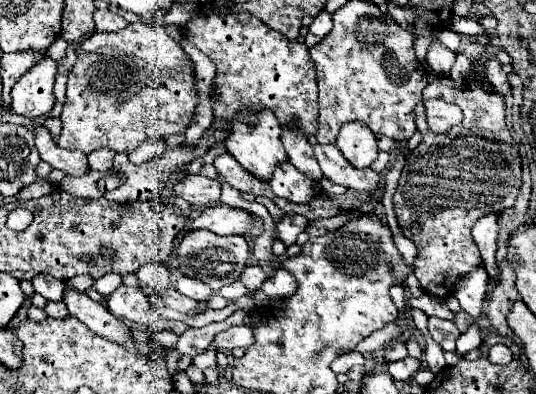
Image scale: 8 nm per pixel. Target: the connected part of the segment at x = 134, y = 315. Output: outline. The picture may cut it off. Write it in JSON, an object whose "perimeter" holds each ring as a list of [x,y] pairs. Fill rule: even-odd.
{"perimeter":[[[120,285],[108,297],[106,305],[108,305],[110,313],[116,315],[118,319],[136,323],[140,327],[156,327],[158,321],[160,321],[154,307],[152,307],[152,313],[150,313],[150,301],[140,287]]]}

